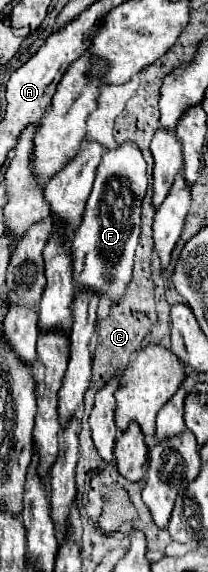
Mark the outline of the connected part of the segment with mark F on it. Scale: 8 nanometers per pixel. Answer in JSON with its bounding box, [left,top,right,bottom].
[70,141,146,299]

